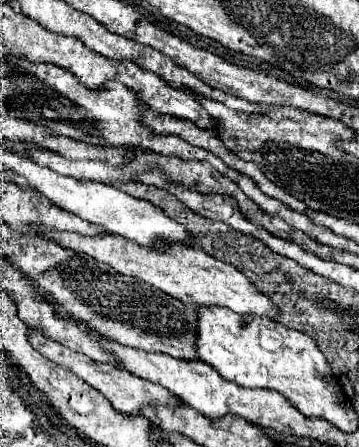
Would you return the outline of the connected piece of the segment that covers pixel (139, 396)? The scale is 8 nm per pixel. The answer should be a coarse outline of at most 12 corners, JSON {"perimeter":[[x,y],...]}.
{"perimeter":[[31,329],[43,357],[75,371],[119,413],[179,399],[119,367],[89,359]]}

